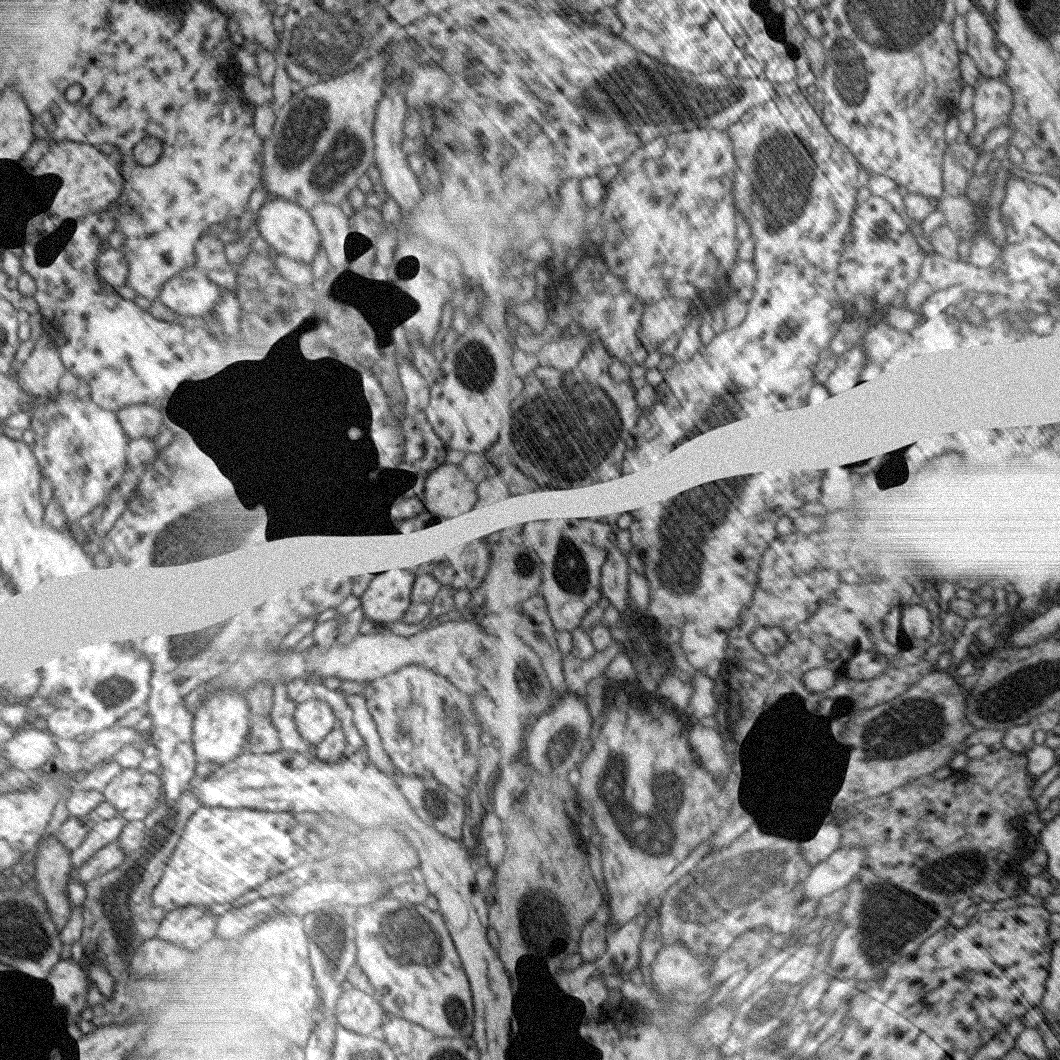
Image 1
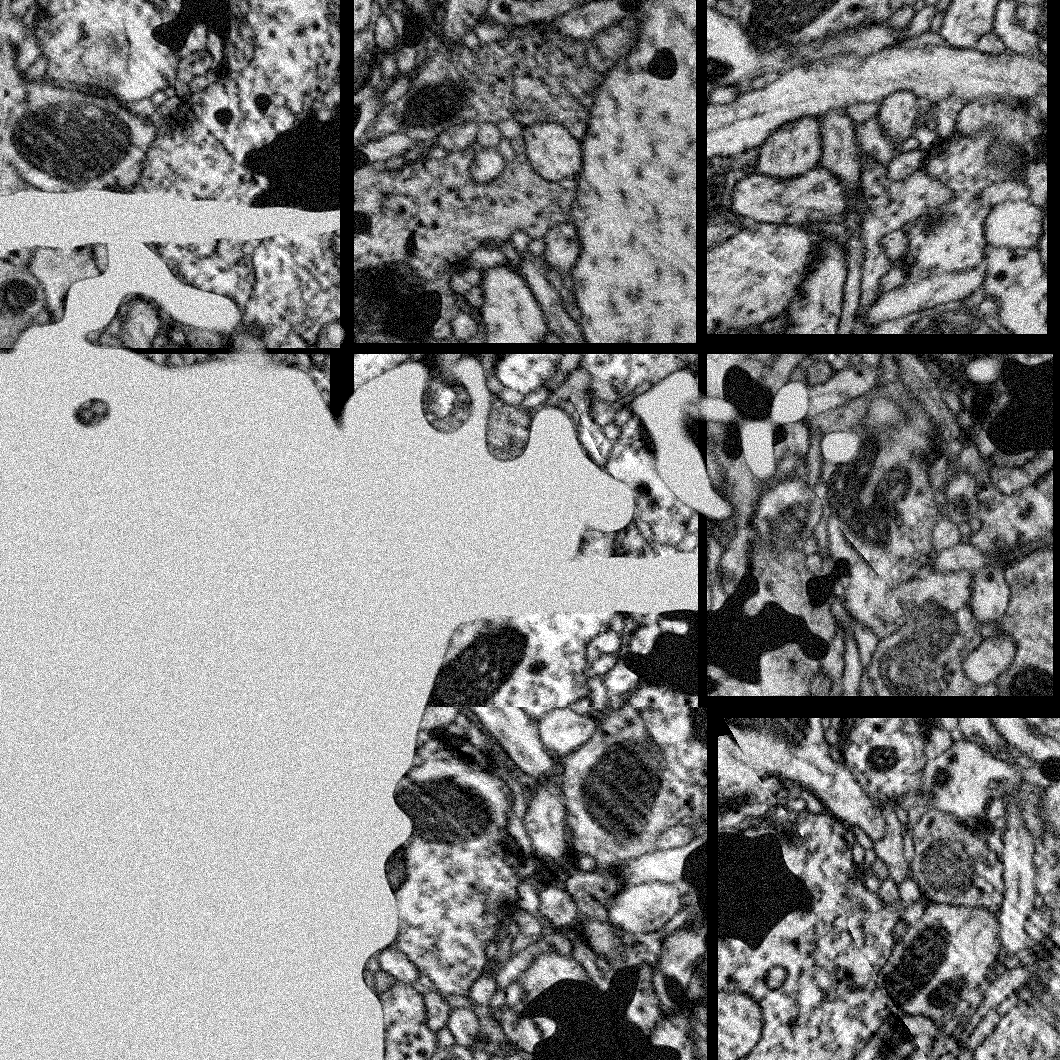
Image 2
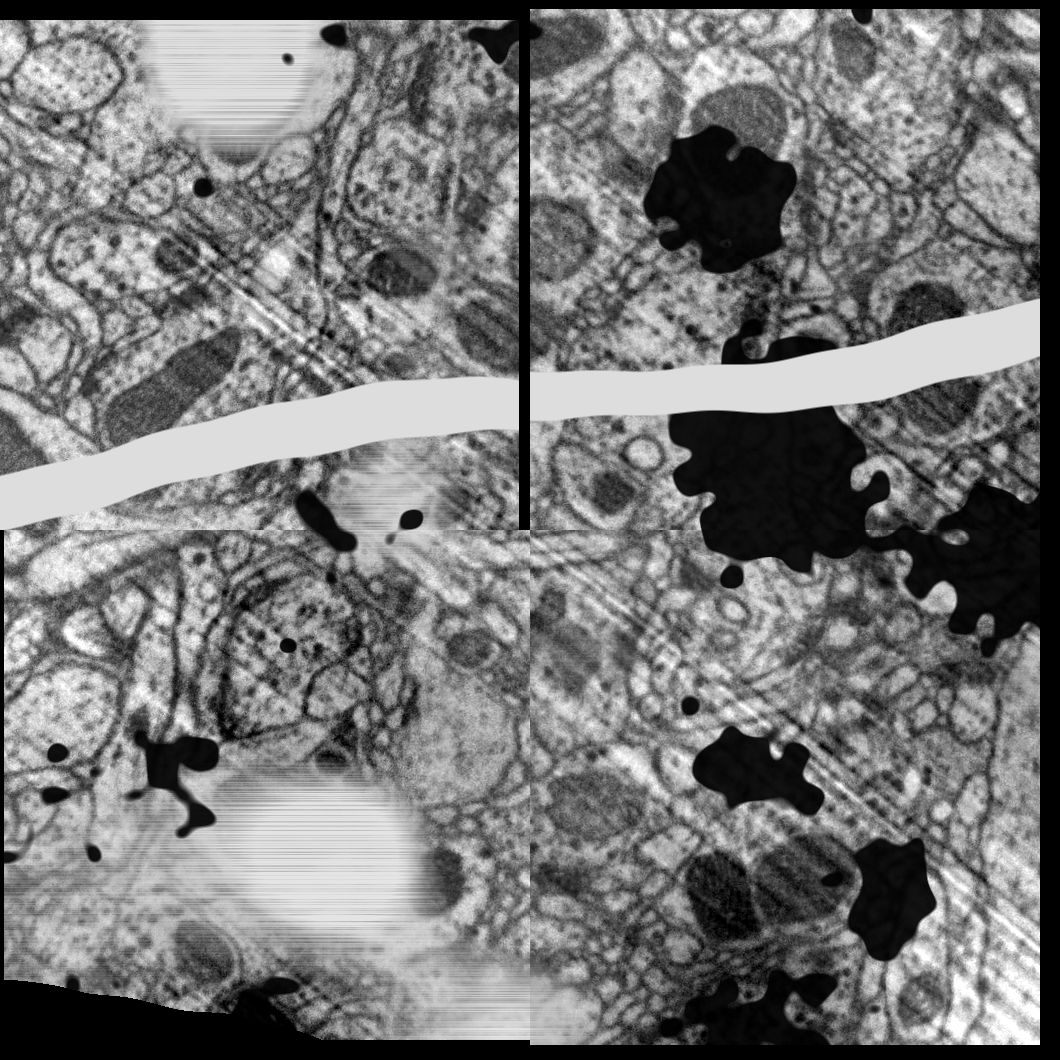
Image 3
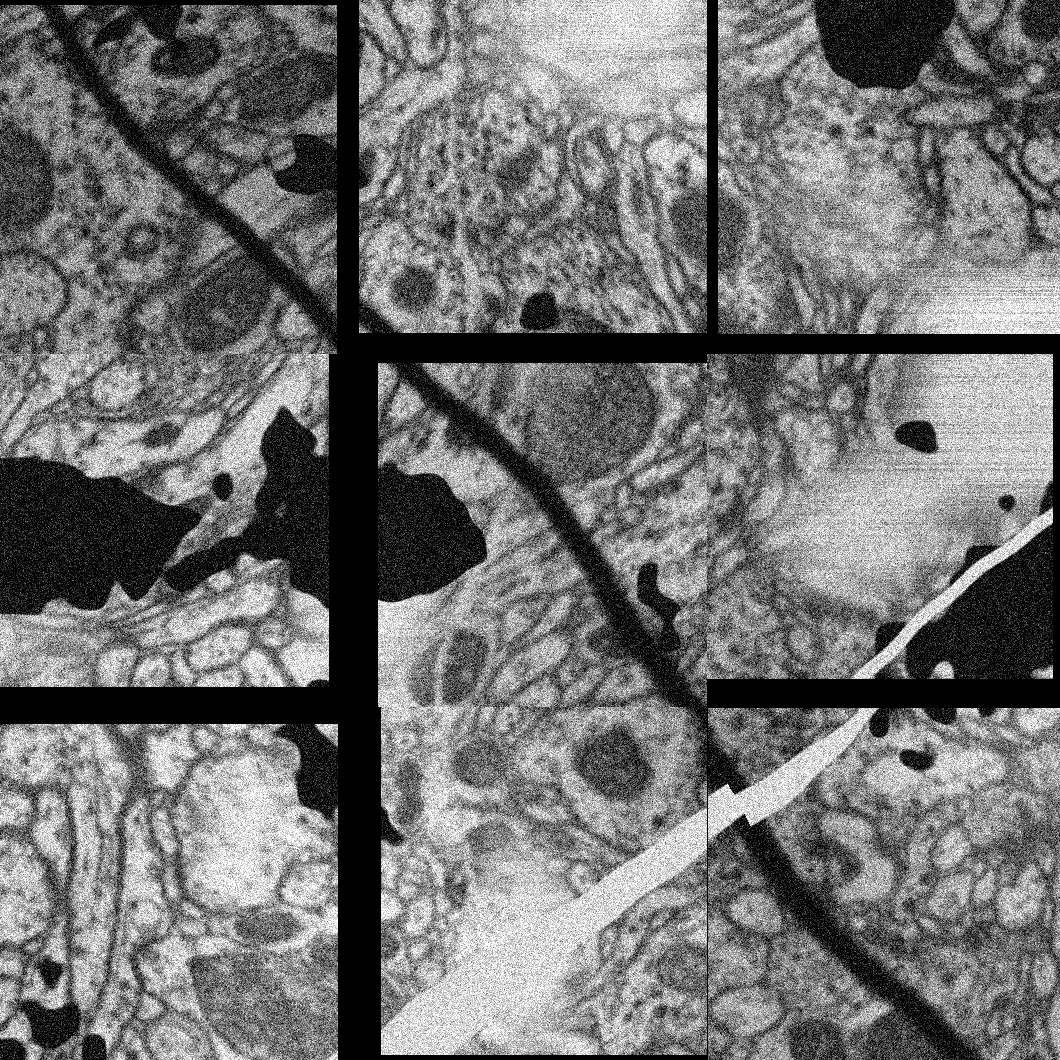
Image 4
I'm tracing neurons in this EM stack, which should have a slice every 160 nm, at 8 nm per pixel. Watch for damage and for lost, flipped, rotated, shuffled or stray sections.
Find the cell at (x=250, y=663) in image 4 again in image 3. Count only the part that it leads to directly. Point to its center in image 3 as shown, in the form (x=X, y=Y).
(x=369, y=562)

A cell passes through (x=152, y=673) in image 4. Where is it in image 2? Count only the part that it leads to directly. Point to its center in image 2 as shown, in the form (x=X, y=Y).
(x=896, y=113)

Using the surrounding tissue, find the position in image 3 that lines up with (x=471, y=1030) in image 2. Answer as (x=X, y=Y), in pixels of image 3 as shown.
(x=923, y=225)

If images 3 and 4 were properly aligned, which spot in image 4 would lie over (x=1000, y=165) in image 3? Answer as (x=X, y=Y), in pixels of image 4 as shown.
(x=999, y=216)

